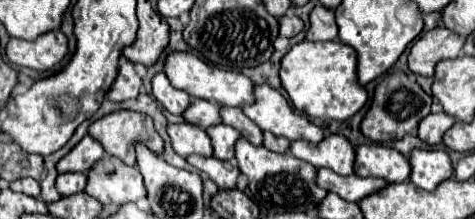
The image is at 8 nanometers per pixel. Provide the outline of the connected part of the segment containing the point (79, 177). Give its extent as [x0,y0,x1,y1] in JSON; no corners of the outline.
[57,173,87,195]

